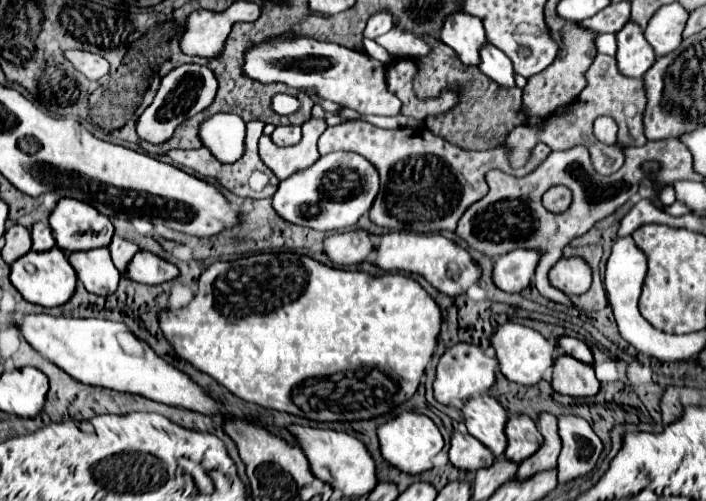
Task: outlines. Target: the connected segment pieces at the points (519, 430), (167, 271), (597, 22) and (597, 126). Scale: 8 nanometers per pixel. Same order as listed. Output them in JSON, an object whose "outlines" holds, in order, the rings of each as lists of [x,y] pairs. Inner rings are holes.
{"outlines":[[[[527,414],[509,416],[505,434],[509,440],[505,456],[513,458],[513,462],[517,462],[517,464],[521,462],[521,458],[535,454],[537,448],[541,446],[541,434],[537,430],[537,422],[533,418],[529,418]]],[[[137,252],[127,274],[129,280],[141,284],[163,284],[175,280],[177,276],[179,276],[179,268],[153,252]]],[[[619,2],[619,4],[609,4],[607,8],[603,8],[601,12],[597,12],[595,16],[583,20],[583,22],[577,22],[579,28],[585,28],[585,30],[591,30],[595,34],[601,34],[601,32],[619,32],[629,20],[629,4],[625,2]]],[[[600,116],[593,123],[593,134],[603,144],[613,144],[617,138],[617,123],[609,116]]]]}

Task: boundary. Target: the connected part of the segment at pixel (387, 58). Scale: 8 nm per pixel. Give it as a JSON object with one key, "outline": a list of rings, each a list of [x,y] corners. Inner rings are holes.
{"outline":[[[363,38],[363,45],[366,52],[370,56],[373,56],[373,58],[375,58],[376,60],[383,62],[383,64],[391,61],[391,56],[388,54],[388,52],[385,51],[383,47],[381,47],[377,43],[374,43],[373,40]]]}

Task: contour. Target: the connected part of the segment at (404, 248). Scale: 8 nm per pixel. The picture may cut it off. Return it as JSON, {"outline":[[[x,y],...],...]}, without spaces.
{"outline":[[[389,232],[381,238],[377,246],[377,260],[375,264],[383,270],[407,270],[419,272],[425,276],[439,292],[449,296],[463,294],[471,284],[477,284],[483,270],[479,262],[471,258],[471,254],[457,246],[453,240],[445,238],[443,234],[415,234],[415,232]]]}

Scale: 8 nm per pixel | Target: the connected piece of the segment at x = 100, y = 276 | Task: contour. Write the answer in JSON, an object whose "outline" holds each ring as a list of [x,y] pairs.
{"outline":[[[93,248],[81,254],[69,254],[69,262],[87,292],[107,296],[117,290],[121,274],[117,274],[117,268],[113,266],[109,248]]]}

